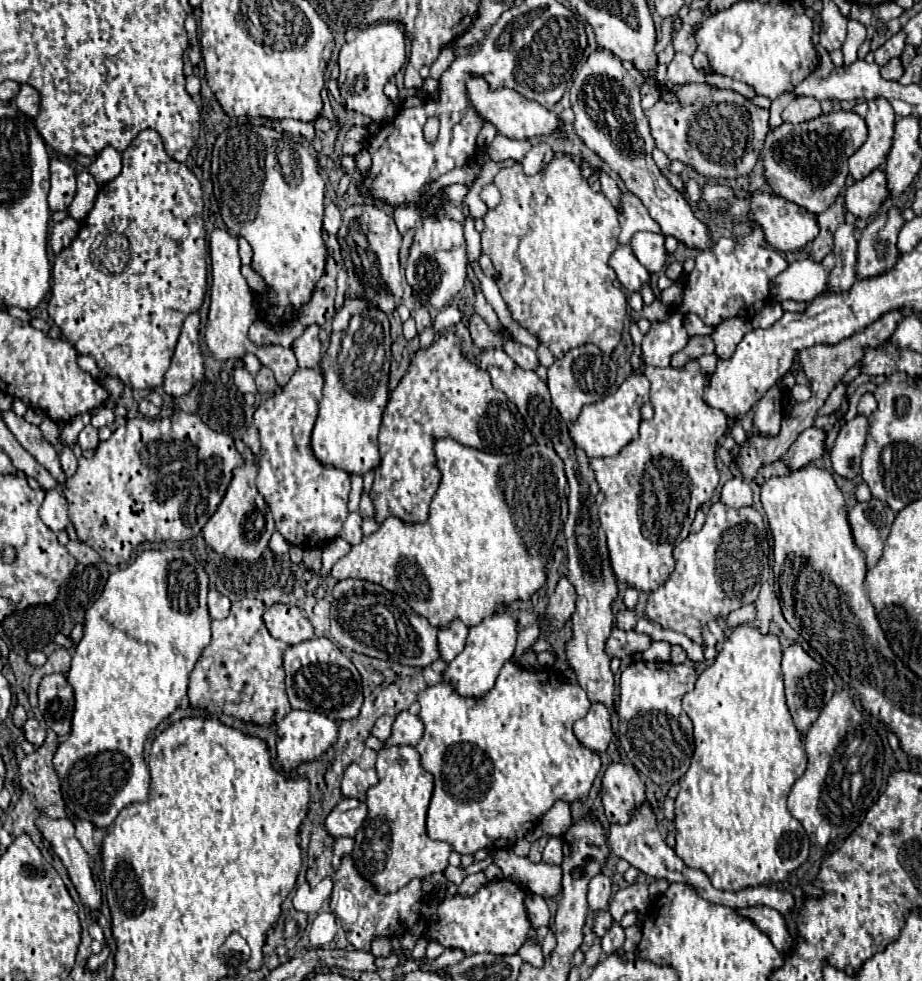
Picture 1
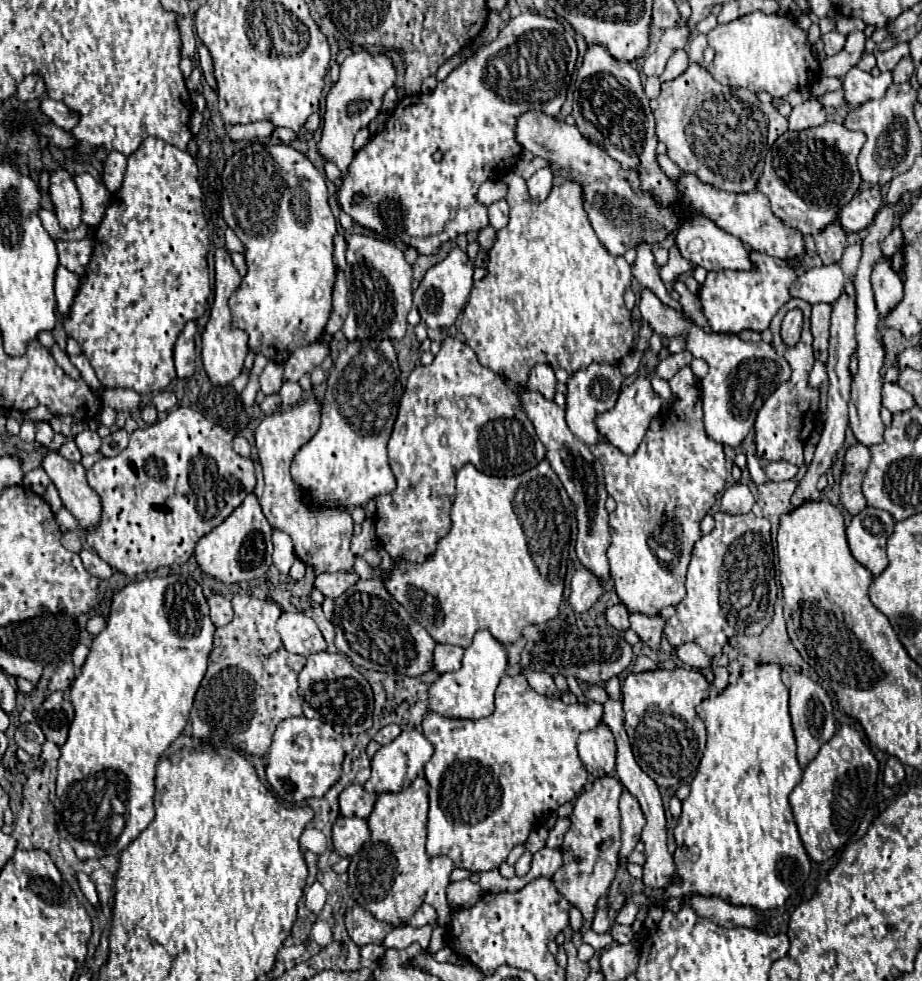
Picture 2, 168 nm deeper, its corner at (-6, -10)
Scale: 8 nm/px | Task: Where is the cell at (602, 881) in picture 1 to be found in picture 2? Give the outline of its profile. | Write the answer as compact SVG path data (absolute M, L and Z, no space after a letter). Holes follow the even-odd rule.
M599 907L595 911L595 919L593 919L593 931L595 933L607 933L611 927L611 919L609 919L609 909L607 907Z

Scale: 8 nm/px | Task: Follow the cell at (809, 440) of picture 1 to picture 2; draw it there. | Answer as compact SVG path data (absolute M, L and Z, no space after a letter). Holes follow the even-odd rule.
M779 461L779 463L769 463L765 467L765 473L771 481L787 481L799 473L799 467L793 463L787 463L787 461Z

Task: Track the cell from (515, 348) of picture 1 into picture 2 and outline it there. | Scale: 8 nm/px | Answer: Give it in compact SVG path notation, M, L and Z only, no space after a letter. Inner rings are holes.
M535 365L531 367L529 371L529 379L527 379L527 385L529 389L533 391L539 391L545 399L553 399L555 395L555 375L553 375L553 369L549 365Z

